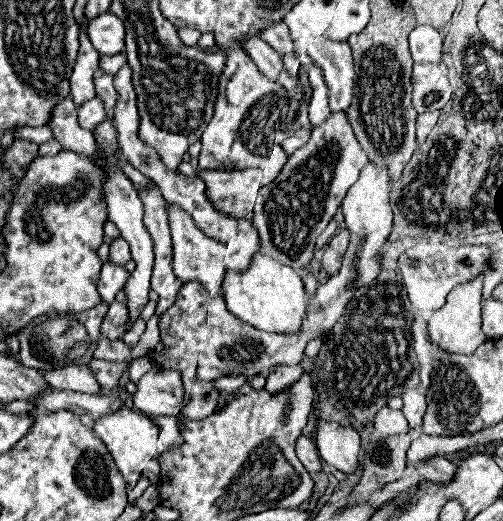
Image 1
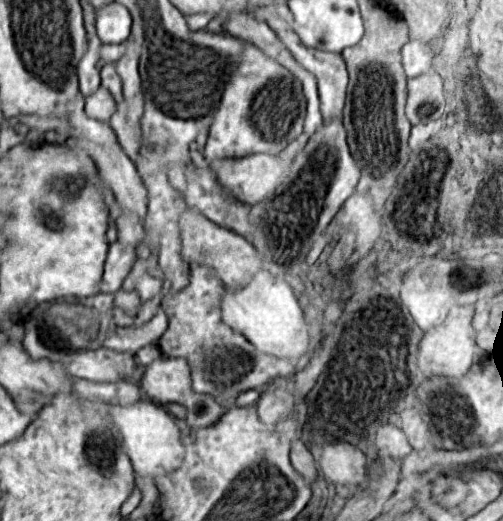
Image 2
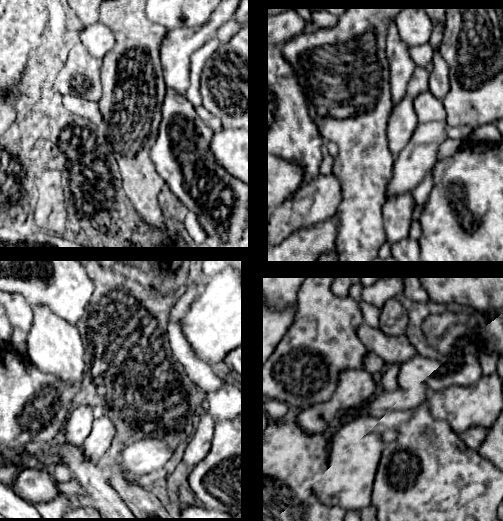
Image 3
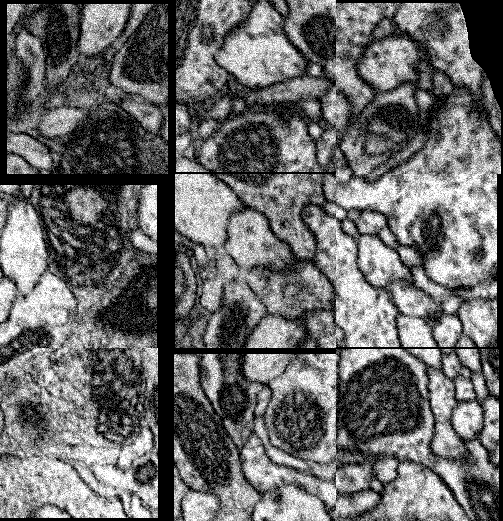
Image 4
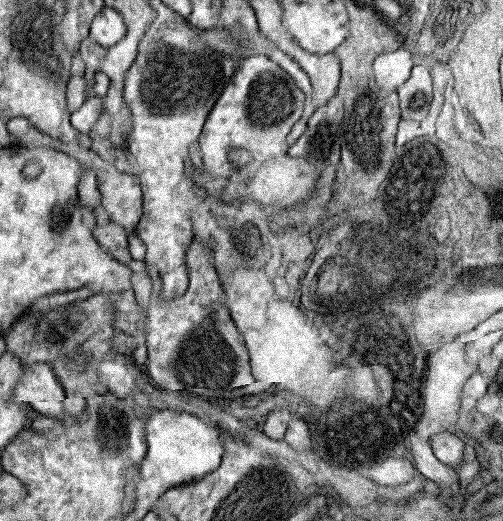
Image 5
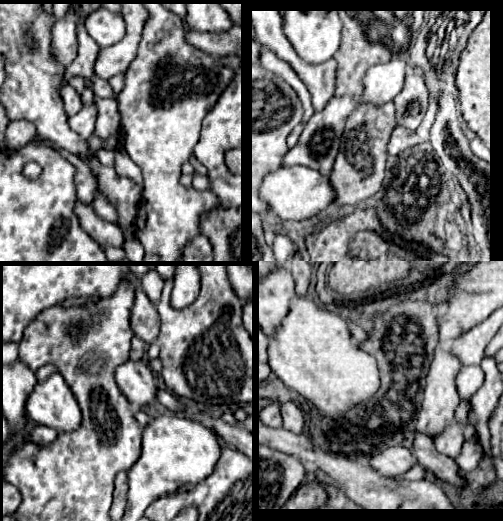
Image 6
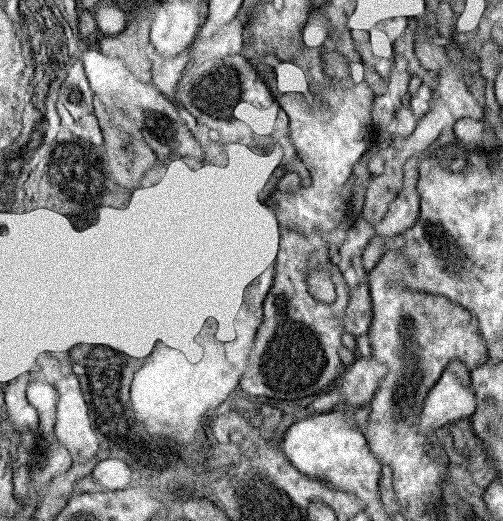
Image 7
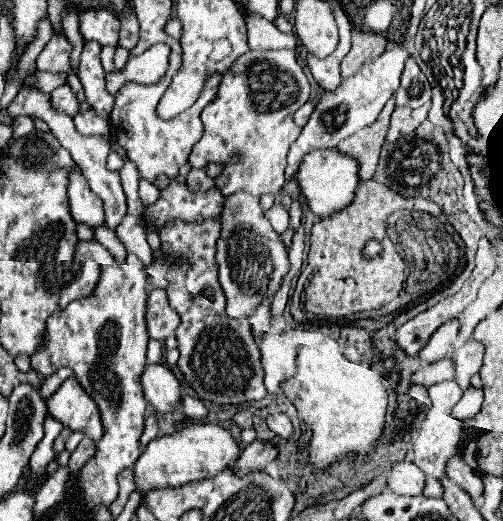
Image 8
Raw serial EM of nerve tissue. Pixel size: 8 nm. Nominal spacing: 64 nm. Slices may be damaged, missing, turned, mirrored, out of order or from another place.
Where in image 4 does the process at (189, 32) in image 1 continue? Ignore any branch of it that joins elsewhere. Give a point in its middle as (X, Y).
(384, 468)

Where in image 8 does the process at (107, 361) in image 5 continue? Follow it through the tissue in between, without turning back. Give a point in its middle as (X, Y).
(158, 383)

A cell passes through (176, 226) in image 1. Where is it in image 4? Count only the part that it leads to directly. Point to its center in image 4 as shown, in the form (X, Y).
(250, 243)

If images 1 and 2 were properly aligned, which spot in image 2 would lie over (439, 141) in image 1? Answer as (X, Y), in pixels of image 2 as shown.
(433, 154)

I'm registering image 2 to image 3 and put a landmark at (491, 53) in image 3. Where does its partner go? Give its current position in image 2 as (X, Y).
(36, 53)

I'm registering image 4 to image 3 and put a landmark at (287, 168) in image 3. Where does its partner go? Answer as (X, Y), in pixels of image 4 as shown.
(307, 340)

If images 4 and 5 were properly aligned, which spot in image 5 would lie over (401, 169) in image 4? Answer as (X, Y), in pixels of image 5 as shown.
(65, 285)

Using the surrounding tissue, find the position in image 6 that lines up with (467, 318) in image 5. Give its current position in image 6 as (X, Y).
(483, 304)

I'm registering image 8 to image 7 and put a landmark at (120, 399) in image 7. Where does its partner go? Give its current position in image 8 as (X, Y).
(395, 403)

